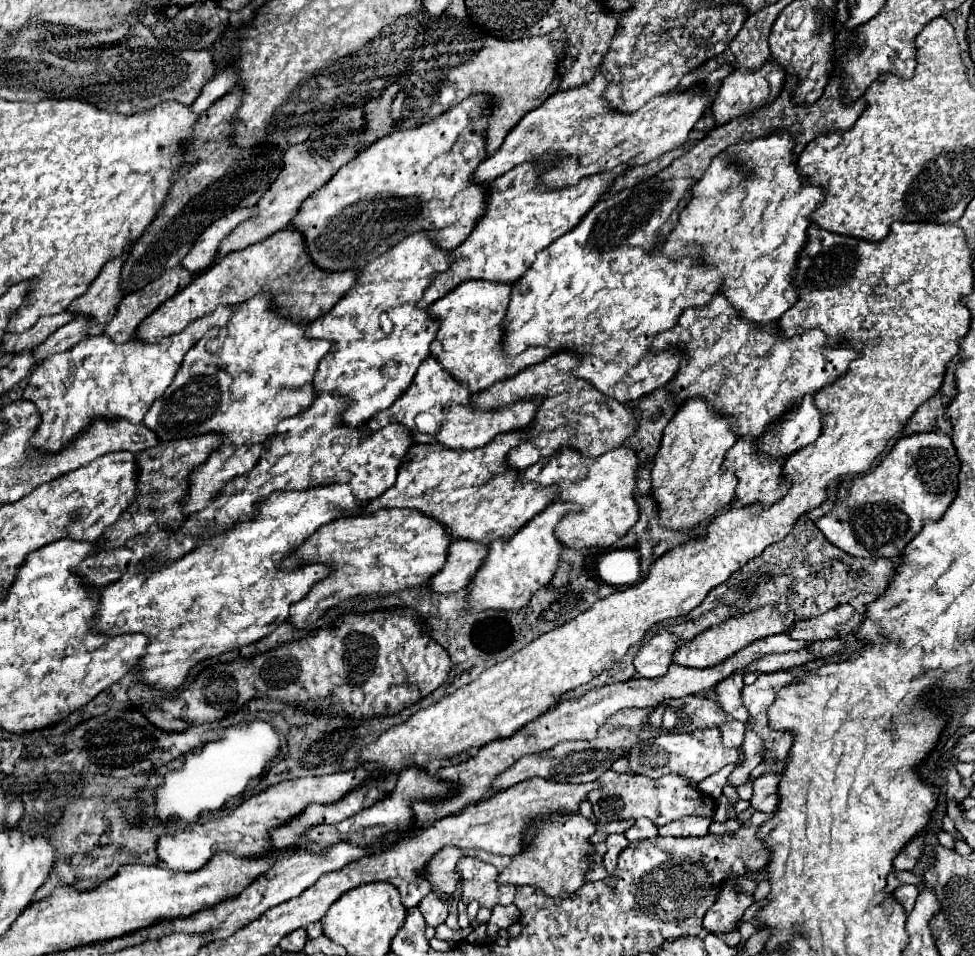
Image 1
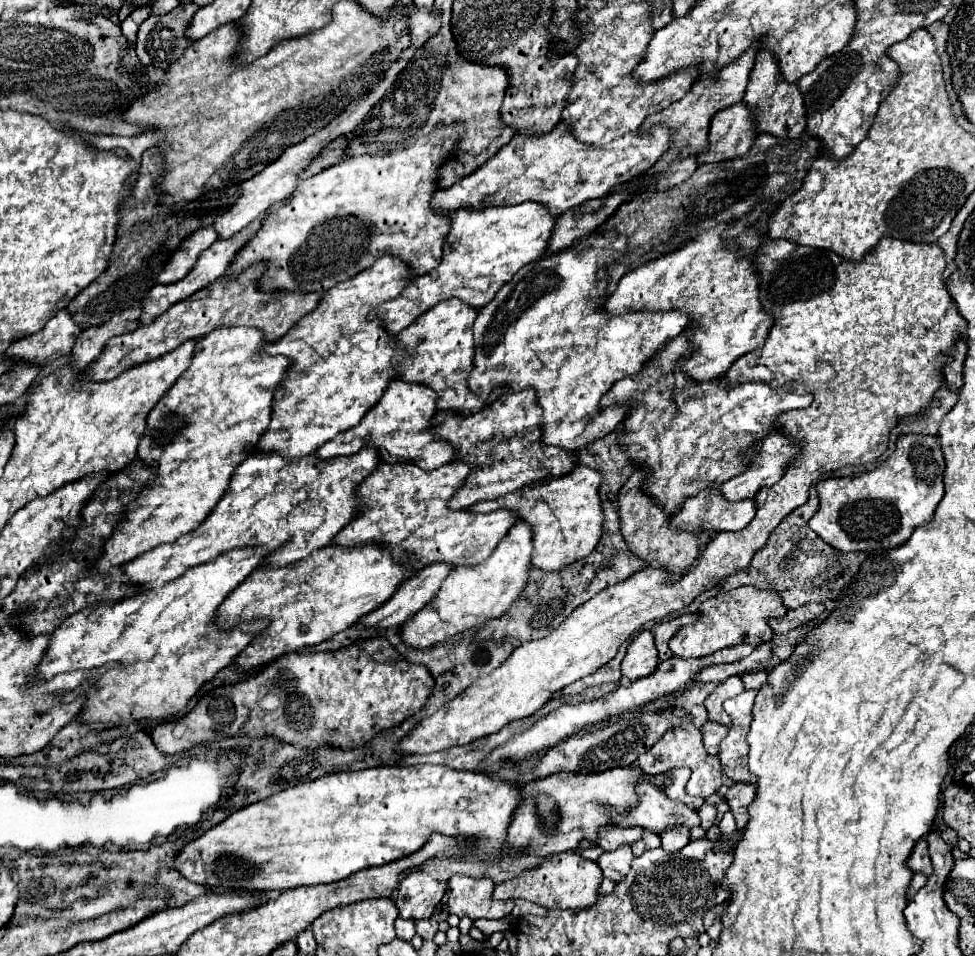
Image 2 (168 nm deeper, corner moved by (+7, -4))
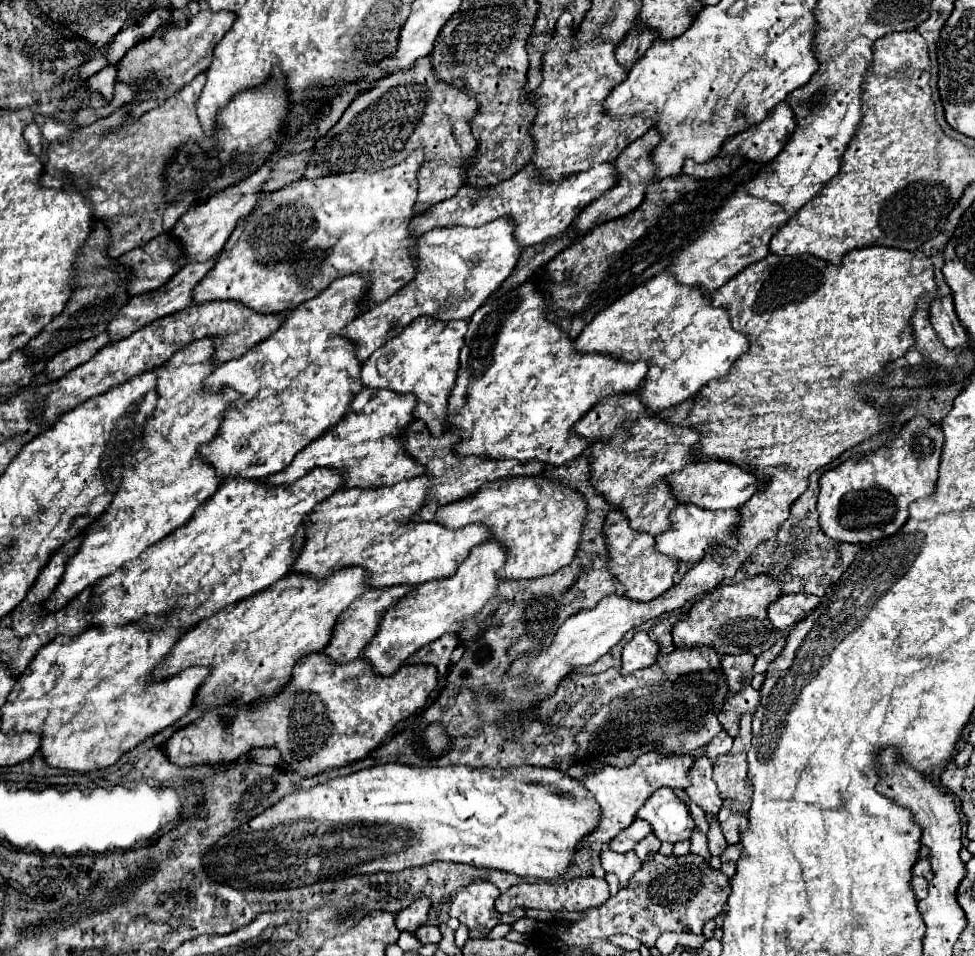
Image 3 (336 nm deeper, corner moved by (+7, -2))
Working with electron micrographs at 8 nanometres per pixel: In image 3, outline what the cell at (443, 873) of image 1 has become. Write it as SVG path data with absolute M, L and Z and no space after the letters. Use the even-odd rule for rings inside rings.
M417 896L415 900L411 900L411 904L407 908L397 912L397 916L395 916L397 928L407 930L407 932L415 932L419 926L423 926L427 922L429 906L431 906L431 902L427 896Z

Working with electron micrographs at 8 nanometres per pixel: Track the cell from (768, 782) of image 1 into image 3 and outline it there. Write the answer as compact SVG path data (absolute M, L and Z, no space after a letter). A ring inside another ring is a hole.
M725 800L725 804L721 806L717 818L719 818L721 832L723 832L725 840L727 840L729 844L737 844L739 838L741 838L741 832L743 832L743 830L747 828L747 824L749 824L747 814L745 814L745 812L733 812L733 810L731 810L731 802Z

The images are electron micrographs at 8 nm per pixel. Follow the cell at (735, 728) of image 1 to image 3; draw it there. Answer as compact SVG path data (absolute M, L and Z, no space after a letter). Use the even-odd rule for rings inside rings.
M721 730L721 732L705 746L705 754L707 754L711 760L715 760L717 756L725 754L727 750L731 750L731 744L733 744L733 738L731 738L725 730Z

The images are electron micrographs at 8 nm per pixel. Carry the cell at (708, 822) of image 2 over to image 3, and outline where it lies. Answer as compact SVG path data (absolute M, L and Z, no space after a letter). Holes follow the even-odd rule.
M695 828L693 836L691 836L691 852L693 854L703 856L704 860L709 861L711 854L708 850L707 836L701 834L699 828Z

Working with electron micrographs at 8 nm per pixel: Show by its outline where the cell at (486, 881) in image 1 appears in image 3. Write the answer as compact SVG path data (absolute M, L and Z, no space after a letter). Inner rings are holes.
M473 880L463 890L457 892L451 902L449 916L457 918L461 924L467 924L471 938L485 938L489 930L501 922L511 922L509 916L495 912L495 898L501 892L495 884L487 880Z

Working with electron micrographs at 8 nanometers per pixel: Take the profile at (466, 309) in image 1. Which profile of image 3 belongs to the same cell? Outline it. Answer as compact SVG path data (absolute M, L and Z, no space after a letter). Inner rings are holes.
M433 316L413 320L363 362L363 384L371 388L389 388L395 392L413 392L417 396L415 418L427 422L433 436L443 436L443 432L447 432L447 404L457 380L459 352L465 342L465 332L467 320L443 322Z

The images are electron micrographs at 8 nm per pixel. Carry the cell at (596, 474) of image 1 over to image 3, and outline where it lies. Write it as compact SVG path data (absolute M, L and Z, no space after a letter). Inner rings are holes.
M513 476L507 480L495 480L489 486L483 486L479 492L437 510L437 522L447 524L447 528L483 522L493 530L493 538L505 544L505 548L511 552L503 572L499 572L501 578L539 578L555 574L567 566L579 550L585 518L585 496L575 488L567 488L557 480L543 476Z

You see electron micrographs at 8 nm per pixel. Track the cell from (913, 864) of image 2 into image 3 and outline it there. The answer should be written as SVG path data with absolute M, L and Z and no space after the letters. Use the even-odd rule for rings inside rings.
M919 858L919 860L917 860L917 864L913 866L913 874L915 874L915 876L923 876L923 878L927 878L927 882L929 882L929 880L933 878L929 858Z

